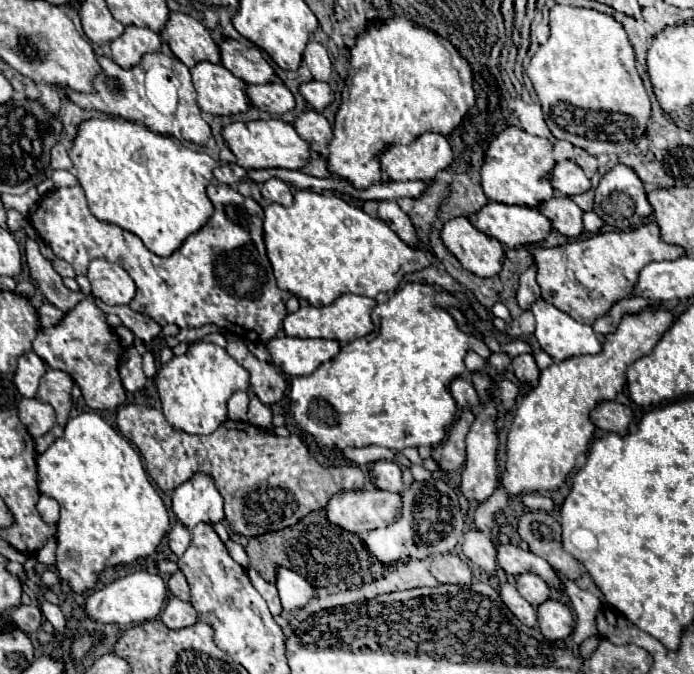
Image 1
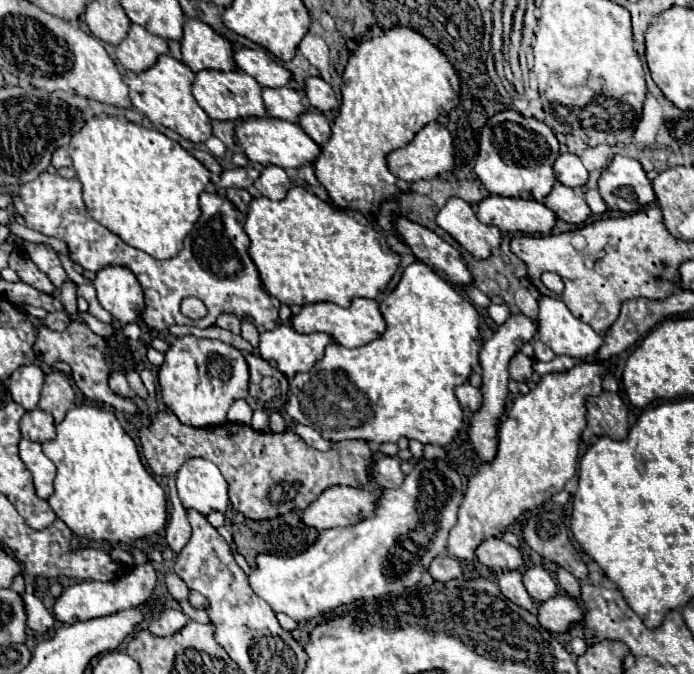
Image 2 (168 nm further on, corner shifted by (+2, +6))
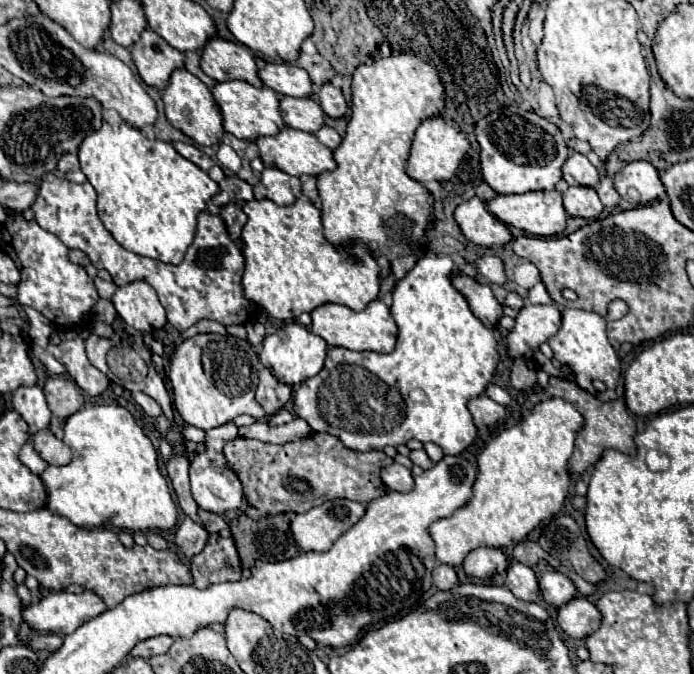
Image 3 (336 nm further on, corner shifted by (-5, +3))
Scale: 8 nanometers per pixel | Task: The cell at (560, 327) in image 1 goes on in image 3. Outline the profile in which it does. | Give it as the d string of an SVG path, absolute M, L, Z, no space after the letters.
M565 309L561 329L549 339L555 359L563 365L569 365L575 371L577 385L593 395L597 393L597 389L593 389L593 381L603 381L607 389L615 389L621 371L621 363L617 363L617 353L607 341L605 329L607 329L607 319L603 319L601 315L579 309Z

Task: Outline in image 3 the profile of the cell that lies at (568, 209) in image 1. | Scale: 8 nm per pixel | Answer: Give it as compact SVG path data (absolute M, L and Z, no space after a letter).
M569 187L563 193L563 205L571 217L585 217L585 219L599 219L603 213L603 203L593 187Z

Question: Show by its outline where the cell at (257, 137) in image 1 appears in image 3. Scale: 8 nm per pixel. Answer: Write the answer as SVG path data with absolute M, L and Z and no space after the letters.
M283 129L279 135L275 137L259 137L257 141L259 153L261 153L261 161L265 163L265 167L277 167L289 175L321 175L323 171L333 171L337 167L333 153L329 147L325 147L323 143L317 141L317 137L313 133L305 133L305 131L297 131L297 129Z

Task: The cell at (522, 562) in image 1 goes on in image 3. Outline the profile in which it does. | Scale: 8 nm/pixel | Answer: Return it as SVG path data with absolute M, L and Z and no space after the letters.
M479 547L471 551L465 561L463 561L463 571L467 577L473 579L485 579L493 573L503 573L509 567L509 557L501 549L489 549L489 547Z

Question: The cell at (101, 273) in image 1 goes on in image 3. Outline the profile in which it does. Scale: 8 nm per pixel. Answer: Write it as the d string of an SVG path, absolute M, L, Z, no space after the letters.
M133 281L119 287L113 295L113 307L119 317L133 329L147 333L153 329L163 329L167 323L165 309L159 303L155 289L145 281Z

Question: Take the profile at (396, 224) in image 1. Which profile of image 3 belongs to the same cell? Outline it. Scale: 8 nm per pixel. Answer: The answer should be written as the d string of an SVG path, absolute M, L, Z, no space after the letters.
M455 275L453 283L465 295L465 299L467 299L473 315L479 317L479 321L485 327L493 329L499 323L499 319L503 317L503 307L495 299L491 287L479 283L477 279L463 277L463 275Z

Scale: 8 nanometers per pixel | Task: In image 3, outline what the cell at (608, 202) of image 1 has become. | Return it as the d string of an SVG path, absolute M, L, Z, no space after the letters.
M631 161L613 179L617 193L633 205L645 205L665 197L665 187L649 161Z

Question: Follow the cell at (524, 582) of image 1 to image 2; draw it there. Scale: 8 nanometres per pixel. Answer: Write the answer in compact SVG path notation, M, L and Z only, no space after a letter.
M534 566L524 572L524 586L536 602L544 602L544 600L556 596L556 592L558 592L552 574L546 572L542 566Z

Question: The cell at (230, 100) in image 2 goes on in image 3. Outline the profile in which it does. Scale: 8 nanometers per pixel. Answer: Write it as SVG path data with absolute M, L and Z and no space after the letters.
M225 81L225 83L217 83L211 91L217 105L221 107L225 131L235 135L237 139L255 141L257 137L277 135L281 129L285 129L285 121L279 113L279 99L273 89L267 87L257 89L247 81Z

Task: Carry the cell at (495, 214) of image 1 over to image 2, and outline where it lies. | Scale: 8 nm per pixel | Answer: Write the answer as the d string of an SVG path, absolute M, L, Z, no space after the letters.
M492 194L478 204L478 220L496 226L500 232L548 234L556 222L556 214L536 200Z

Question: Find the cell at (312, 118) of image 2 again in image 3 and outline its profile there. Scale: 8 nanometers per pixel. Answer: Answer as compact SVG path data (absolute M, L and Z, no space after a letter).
M321 127L317 133L317 139L323 143L323 145L327 145L329 149L337 149L339 147L339 143L341 143L341 135L335 131L335 129L331 129L331 127Z

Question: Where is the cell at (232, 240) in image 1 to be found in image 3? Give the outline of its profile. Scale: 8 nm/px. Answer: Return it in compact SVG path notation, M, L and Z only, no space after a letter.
M47 173L41 179L39 195L31 209L41 229L59 237L69 249L81 249L87 253L95 267L103 267L111 273L115 285L121 287L133 281L149 283L167 311L167 321L177 331L185 331L199 319L213 319L227 327L231 323L247 323L253 317L255 303L243 297L241 287L245 265L241 245L229 239L219 215L201 213L195 239L187 249L185 259L179 265L167 265L157 259L135 255L115 241L97 215L97 193L89 181L77 185Z

